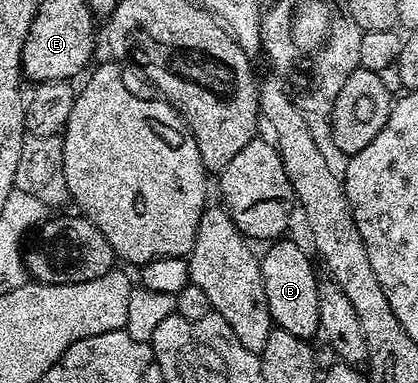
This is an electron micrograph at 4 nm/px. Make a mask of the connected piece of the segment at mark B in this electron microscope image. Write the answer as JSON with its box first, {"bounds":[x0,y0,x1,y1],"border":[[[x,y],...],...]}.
{"bounds":[259,240,319,339],"border":[[[285,240],[272,242],[266,248],[269,250],[265,254],[262,252],[259,257],[267,307],[276,328],[291,331],[291,335],[313,339],[318,336],[319,327],[319,277],[313,274],[313,265],[308,255],[295,242]]]}

